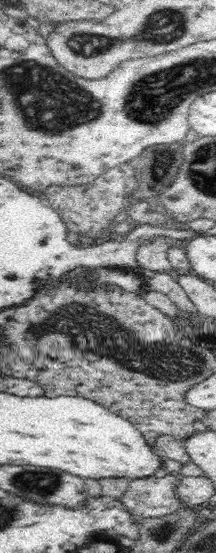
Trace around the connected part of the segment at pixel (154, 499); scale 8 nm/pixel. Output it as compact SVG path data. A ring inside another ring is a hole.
M174 473L162 478L156 475L136 477L130 481L119 499L141 523L144 517L161 517L176 511L182 505L175 491L178 482L179 475Z

